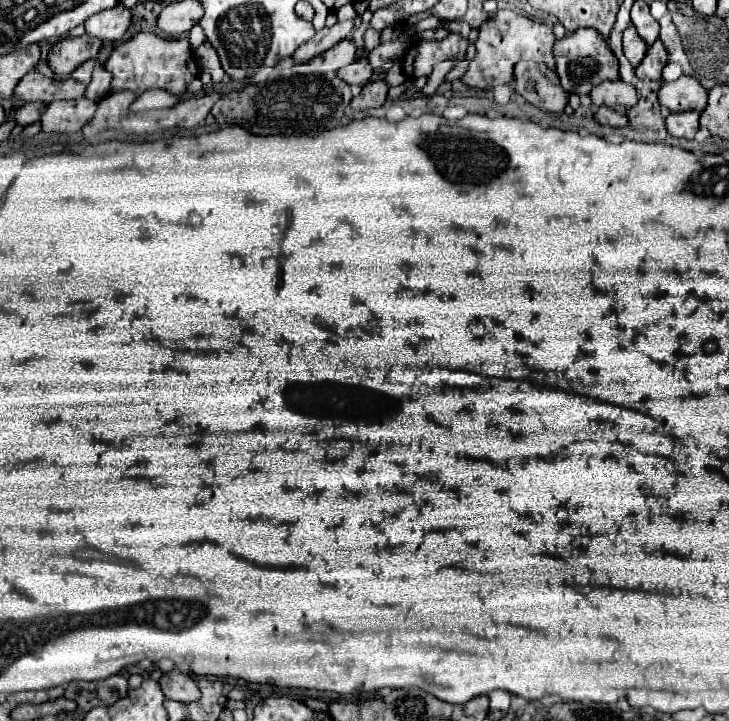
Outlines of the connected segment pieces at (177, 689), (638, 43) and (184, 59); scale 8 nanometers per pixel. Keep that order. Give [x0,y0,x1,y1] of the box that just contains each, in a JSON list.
[[160,669,200,703],[624,25,648,67],[104,31,202,95]]

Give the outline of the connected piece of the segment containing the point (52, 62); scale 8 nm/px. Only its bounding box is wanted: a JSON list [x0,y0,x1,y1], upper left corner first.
[48,33,102,75]

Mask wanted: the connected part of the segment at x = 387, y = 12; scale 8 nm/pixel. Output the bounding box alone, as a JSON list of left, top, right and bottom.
[370,7,396,29]

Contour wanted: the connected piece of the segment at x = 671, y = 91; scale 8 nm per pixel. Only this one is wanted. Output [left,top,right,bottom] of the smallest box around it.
[658,75,708,111]

